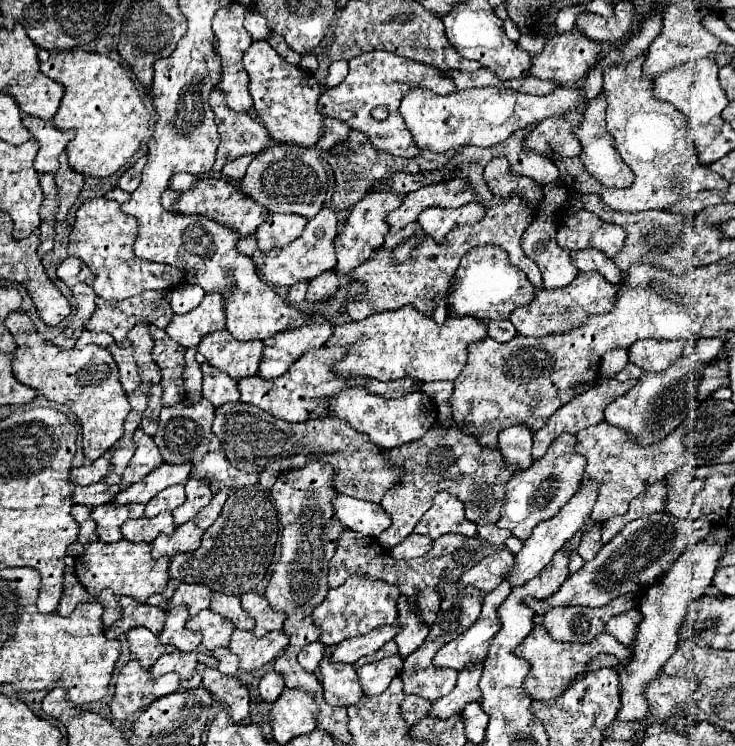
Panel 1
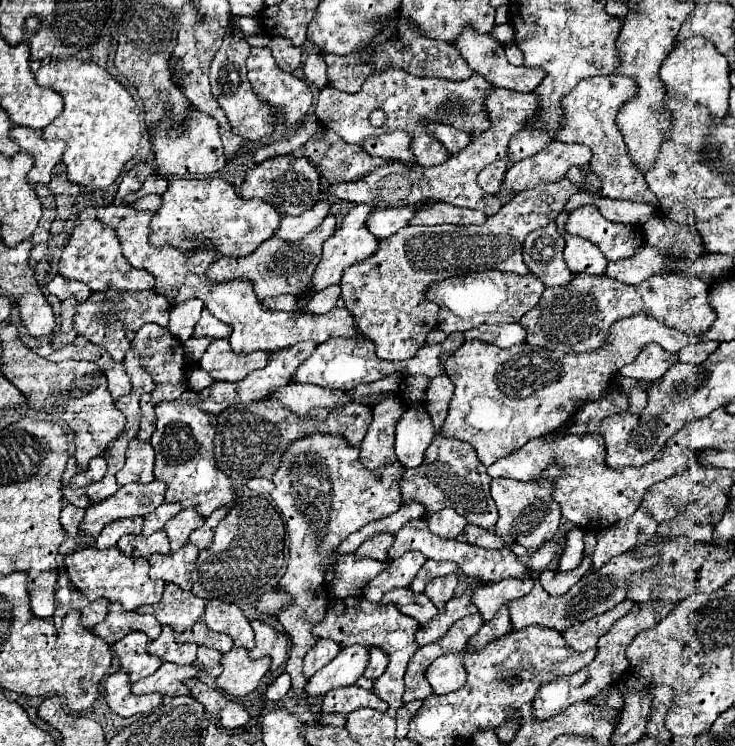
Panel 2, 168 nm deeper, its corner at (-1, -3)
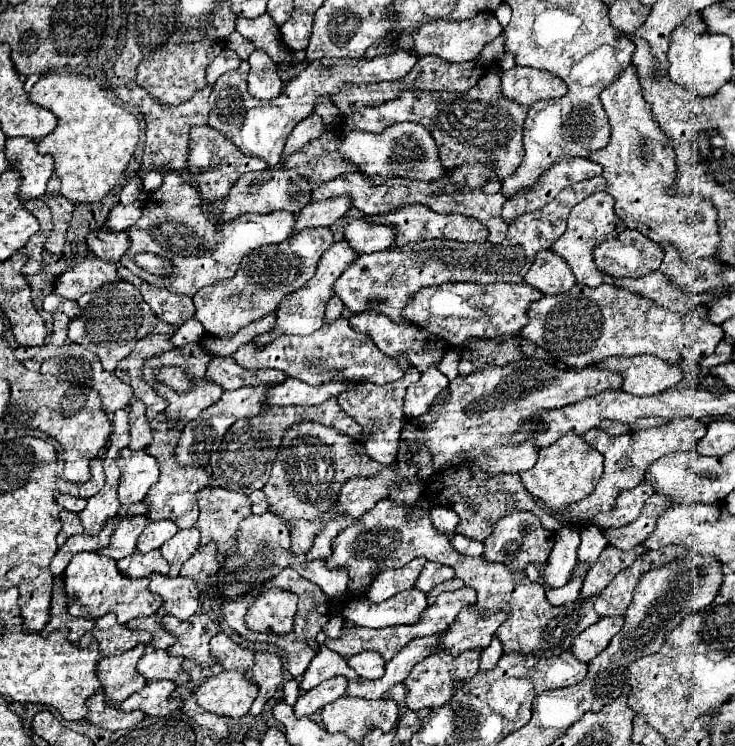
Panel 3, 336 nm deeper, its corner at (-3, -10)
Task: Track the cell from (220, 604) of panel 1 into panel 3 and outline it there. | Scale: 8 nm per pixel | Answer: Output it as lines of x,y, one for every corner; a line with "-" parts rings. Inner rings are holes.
217,634
211,638
211,656
223,666
223,670
247,672
253,668
253,652
237,646
229,636

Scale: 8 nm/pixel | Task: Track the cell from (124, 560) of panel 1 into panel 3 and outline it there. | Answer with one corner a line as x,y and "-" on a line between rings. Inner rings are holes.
75,554
65,570
63,576
65,592
67,592
67,610
71,616
83,616
83,618
101,618
109,612
117,616
119,624
127,624
133,618
153,616
157,614
161,600
159,596
149,592
149,578
127,578
123,576
115,560
99,554

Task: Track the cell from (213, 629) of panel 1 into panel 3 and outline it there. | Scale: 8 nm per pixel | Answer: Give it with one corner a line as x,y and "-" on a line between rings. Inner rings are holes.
195,614
187,622
179,622
171,616
161,618
163,628
175,636
175,644
167,650
169,656
191,658
199,666
211,666
213,658
209,652
209,640
217,634
215,622
205,614

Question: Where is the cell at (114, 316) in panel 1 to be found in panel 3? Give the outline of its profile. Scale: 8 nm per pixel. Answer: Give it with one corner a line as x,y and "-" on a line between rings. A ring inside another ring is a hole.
123,280
111,282
95,292
85,294
83,298
79,298
77,304
81,308
81,314
69,322
67,336
71,342
81,344
83,348
97,354
107,372
113,372
113,368
117,368
117,362
123,360
143,336
159,332
169,332
169,334
175,332
169,324
163,324
157,316
153,316
141,292

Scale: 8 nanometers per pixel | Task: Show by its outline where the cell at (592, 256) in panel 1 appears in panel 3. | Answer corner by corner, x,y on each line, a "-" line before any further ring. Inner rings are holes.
597,192
597,194
581,200
571,210
567,230
565,230
565,234
561,238
555,240
551,250
569,264
569,268
575,274
577,282
595,288
595,286
599,286
603,282
601,280
603,274
599,272
599,268
595,268
595,262
593,262
595,244
601,244
601,242
605,242
611,237
612,239
616,238
623,230
625,230
625,224
613,210
613,198
607,192

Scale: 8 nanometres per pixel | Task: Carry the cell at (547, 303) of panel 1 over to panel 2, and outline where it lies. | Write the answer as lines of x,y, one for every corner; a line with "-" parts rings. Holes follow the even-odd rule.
575,275
565,287
545,289
545,301
539,301
539,305
525,313
519,323
527,331
529,345
569,353
583,353
599,347
613,321
625,319
639,311
657,317
657,321
661,321
663,325
677,327
691,337
699,337
715,319
715,313
707,303
707,289
709,285
697,275
653,275
639,285
617,283
607,275

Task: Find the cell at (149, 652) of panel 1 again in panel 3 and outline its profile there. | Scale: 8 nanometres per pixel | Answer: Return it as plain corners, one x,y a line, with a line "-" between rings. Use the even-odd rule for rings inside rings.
139,644
123,656
105,656
97,664
97,678
107,706
117,706
133,692
141,690
147,682
137,672
137,660
145,654
145,646

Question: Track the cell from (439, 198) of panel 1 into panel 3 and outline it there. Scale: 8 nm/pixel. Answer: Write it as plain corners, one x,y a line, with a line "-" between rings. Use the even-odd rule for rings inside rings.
363,218
353,220
343,232
343,240
357,254
373,254
387,250
393,244
393,238
395,238
395,230
391,226
383,226
383,224
371,226

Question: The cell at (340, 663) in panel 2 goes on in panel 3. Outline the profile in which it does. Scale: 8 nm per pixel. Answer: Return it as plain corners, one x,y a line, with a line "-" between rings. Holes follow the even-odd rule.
337,676
337,678
331,678
331,680
323,682
323,684
319,684
319,686
315,686
313,690
305,692
303,696
299,696
299,700
293,706
295,716
297,718
311,716
317,710
321,710
325,704
335,702
335,698
341,698
343,696
345,684
347,684
347,678

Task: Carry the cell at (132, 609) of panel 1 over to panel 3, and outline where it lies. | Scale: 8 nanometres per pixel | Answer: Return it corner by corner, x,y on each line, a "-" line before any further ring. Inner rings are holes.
107,614
95,622
91,634
83,636
79,644
83,644
85,640
87,642
95,640
99,644
101,656
111,656
111,654
123,654
123,652
135,648
137,644
147,644
147,640
151,640
151,636
147,638
147,632
143,632
143,630
129,630
129,628
117,624
115,616

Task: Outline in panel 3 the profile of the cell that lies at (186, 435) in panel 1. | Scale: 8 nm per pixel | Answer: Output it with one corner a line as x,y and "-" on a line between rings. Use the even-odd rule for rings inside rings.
161,412
161,416
155,416
151,420
151,434
153,434
153,442
145,448
149,456
157,458
157,464
159,464
159,470
161,470
161,476
159,480
151,486
149,494
143,498
143,502
149,506
149,520
155,522
155,520
173,520
179,528
191,528
199,516
199,508
195,508
195,496
201,488
209,486
211,484
211,474
205,472
205,468
181,468
177,462
175,462
175,444
181,436
181,428
175,428
175,432
171,432
169,424
167,424
167,418
165,418
165,412

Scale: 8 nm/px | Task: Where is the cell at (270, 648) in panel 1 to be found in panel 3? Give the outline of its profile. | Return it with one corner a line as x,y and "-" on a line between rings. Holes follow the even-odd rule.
221,672
207,678
195,690
195,700
201,708
227,718
245,716
255,698
255,684
251,684
241,672

